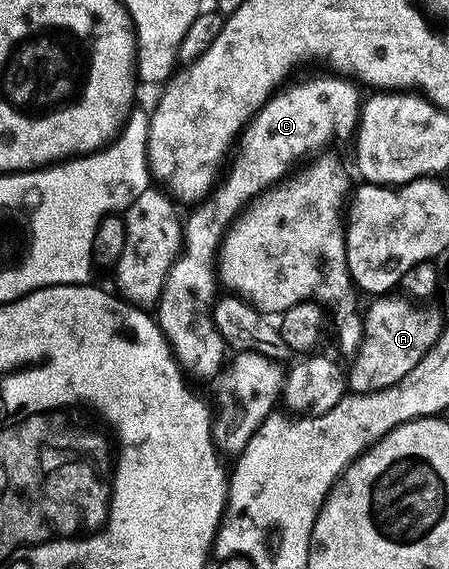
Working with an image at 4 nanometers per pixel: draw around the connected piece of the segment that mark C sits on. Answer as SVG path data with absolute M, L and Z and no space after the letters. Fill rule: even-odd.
M328 74L322 75L321 78L308 78L305 82L296 82L293 86L285 85L264 103L263 108L240 131L238 141L234 146L234 153L231 155L232 163L230 163L230 158L222 177L215 183L214 189L207 198L191 207L192 215L183 223L183 249L169 268L159 301L154 306L154 317L160 324L160 330L168 337L177 361L190 374L192 372L202 378L212 378L219 370L219 374L221 373L226 362L226 357L224 358L226 343L215 326L212 312L218 301L218 293L216 294L218 255L229 227L244 213L249 203L277 184L283 183L286 178L284 173L287 170L294 169L303 158L318 153L331 140L336 126L352 128L360 121L362 94L356 91L357 83L344 76Z

